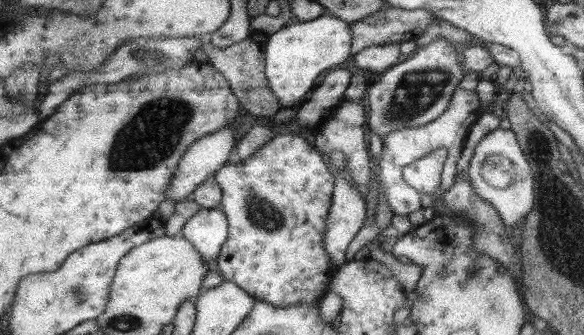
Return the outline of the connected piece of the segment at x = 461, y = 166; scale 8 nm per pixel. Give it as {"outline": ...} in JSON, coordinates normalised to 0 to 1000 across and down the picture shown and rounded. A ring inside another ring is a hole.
{"outline":[[[825,334],[825,343],[813,361],[813,370],[803,385],[801,406],[795,421],[791,460],[781,484],[781,528],[791,513],[798,516],[803,499],[805,478],[810,472],[815,433],[836,397],[856,382],[858,352],[848,346],[841,334]]]}

